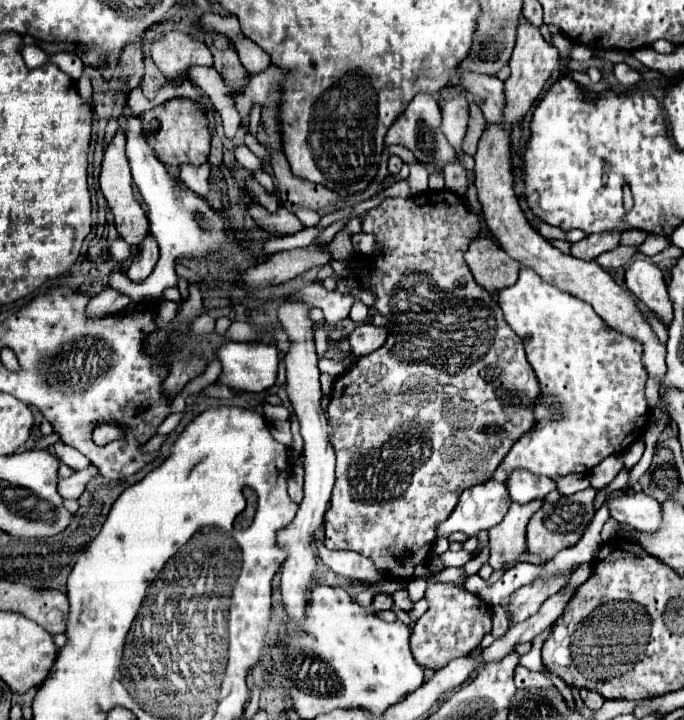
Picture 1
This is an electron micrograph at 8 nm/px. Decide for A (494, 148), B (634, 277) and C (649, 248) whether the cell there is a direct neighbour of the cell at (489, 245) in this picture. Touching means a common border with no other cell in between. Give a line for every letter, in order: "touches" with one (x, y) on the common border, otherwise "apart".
A: touches (506, 251)
B: apart
C: apart

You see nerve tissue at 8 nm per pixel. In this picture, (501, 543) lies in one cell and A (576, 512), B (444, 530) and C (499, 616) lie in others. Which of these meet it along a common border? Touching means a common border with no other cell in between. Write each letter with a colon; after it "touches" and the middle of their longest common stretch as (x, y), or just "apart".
A: touches (526, 527)
B: touches (502, 519)
C: apart

